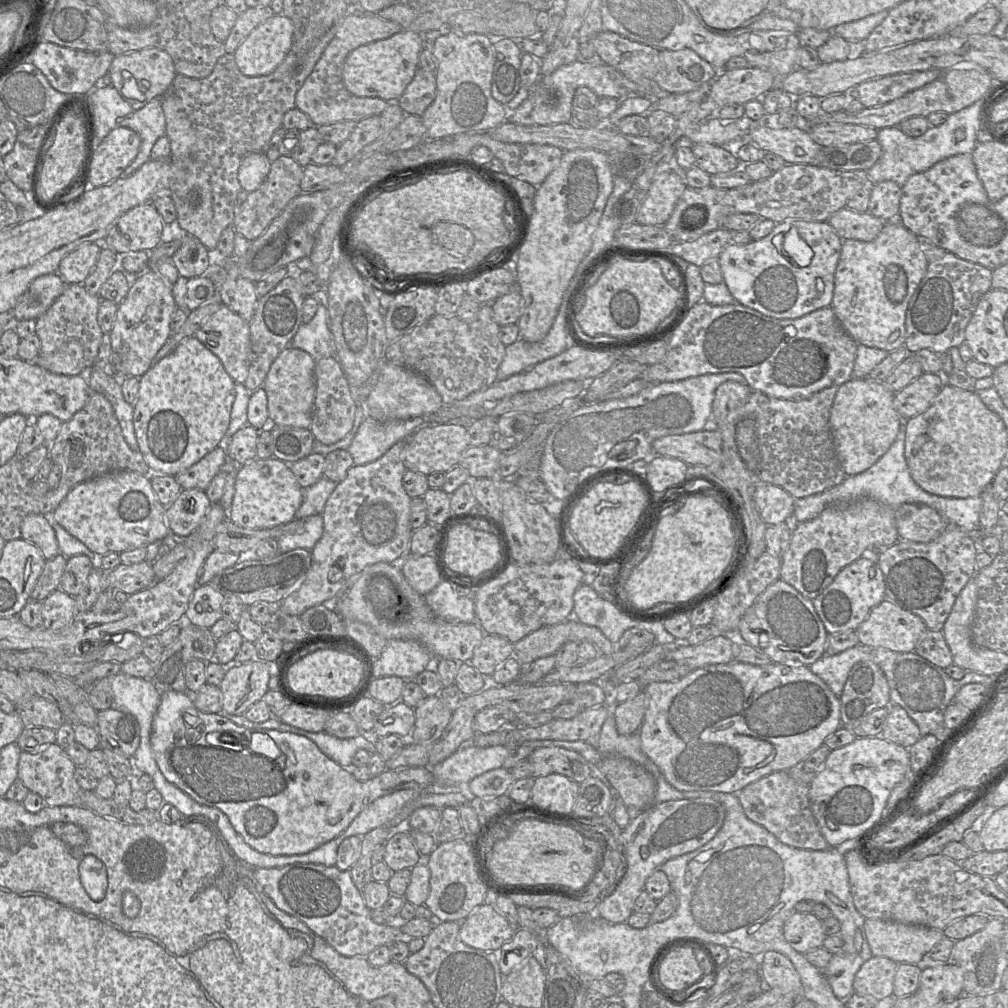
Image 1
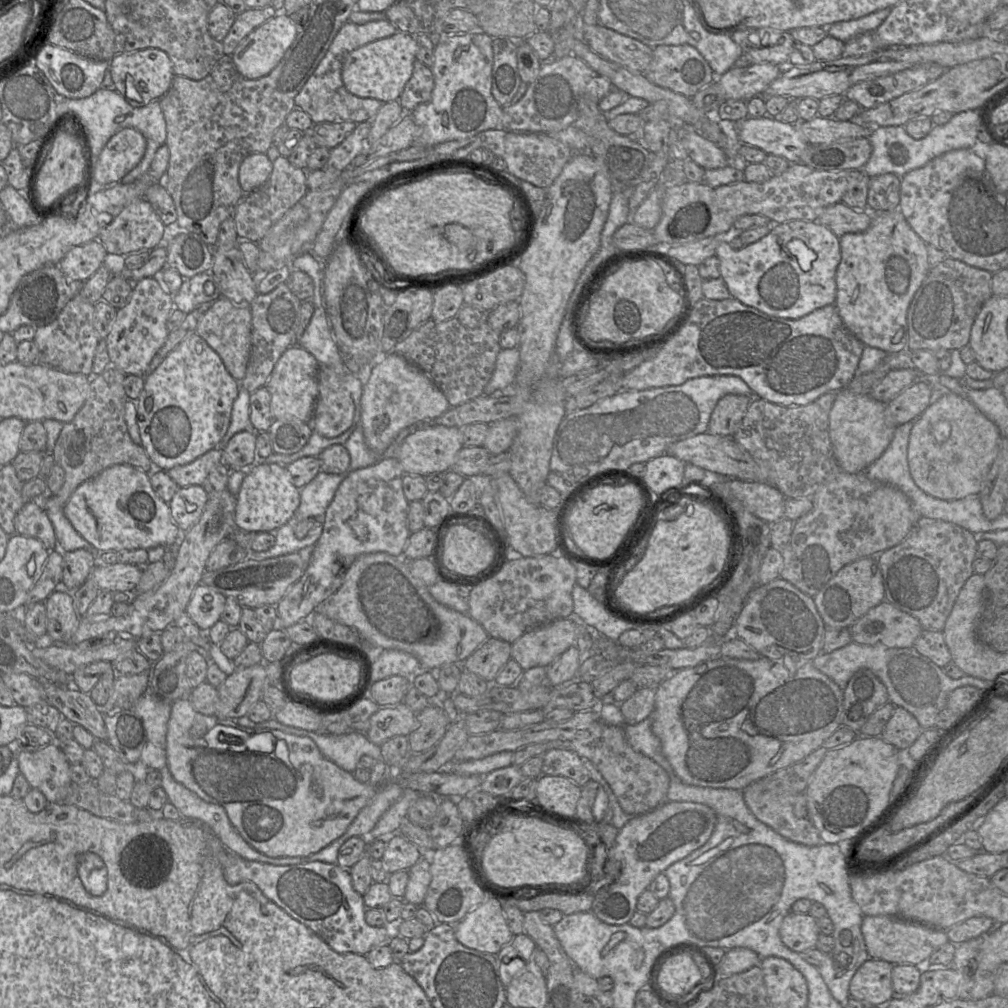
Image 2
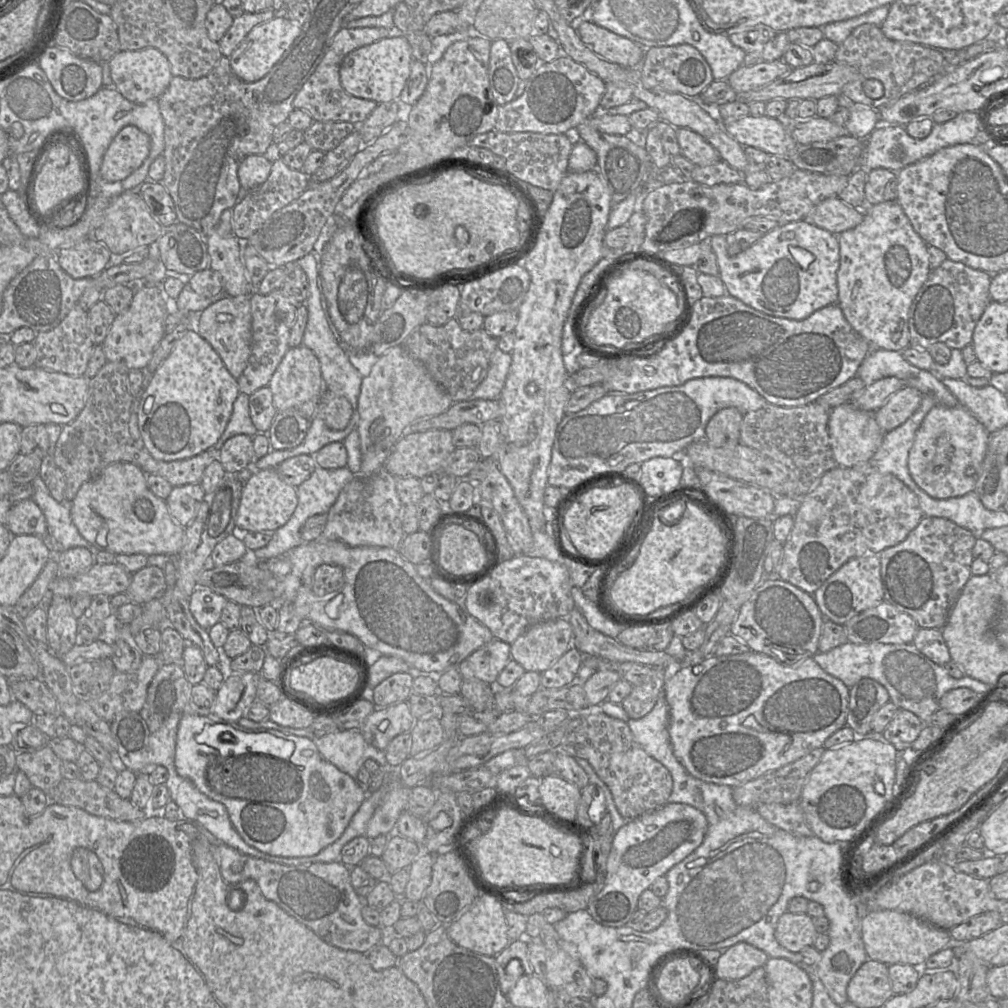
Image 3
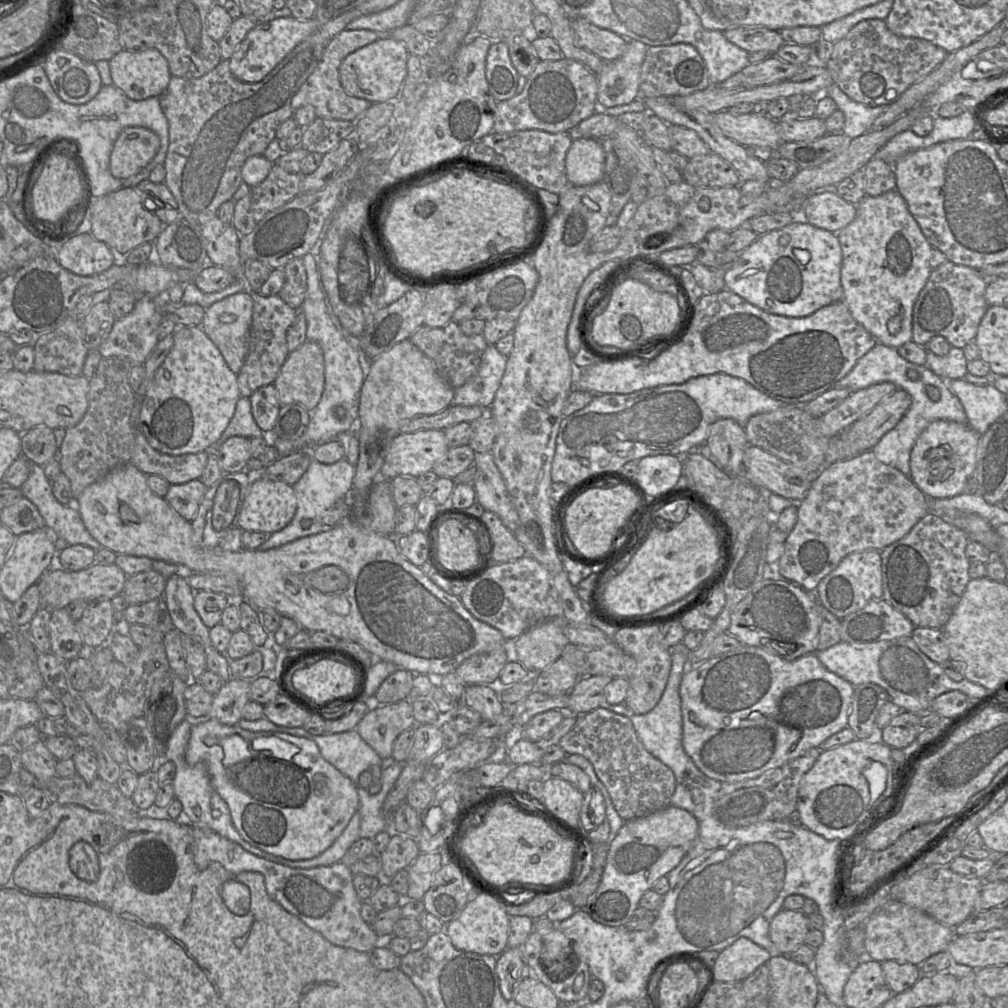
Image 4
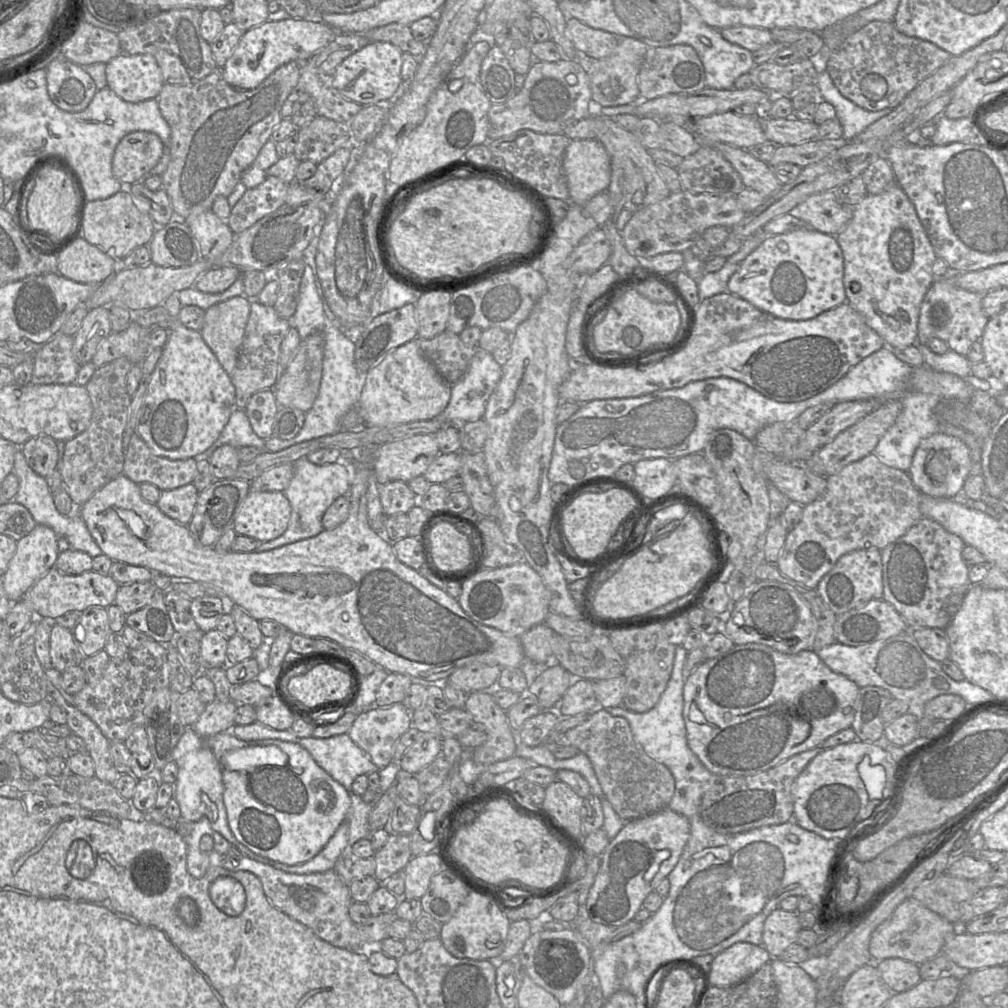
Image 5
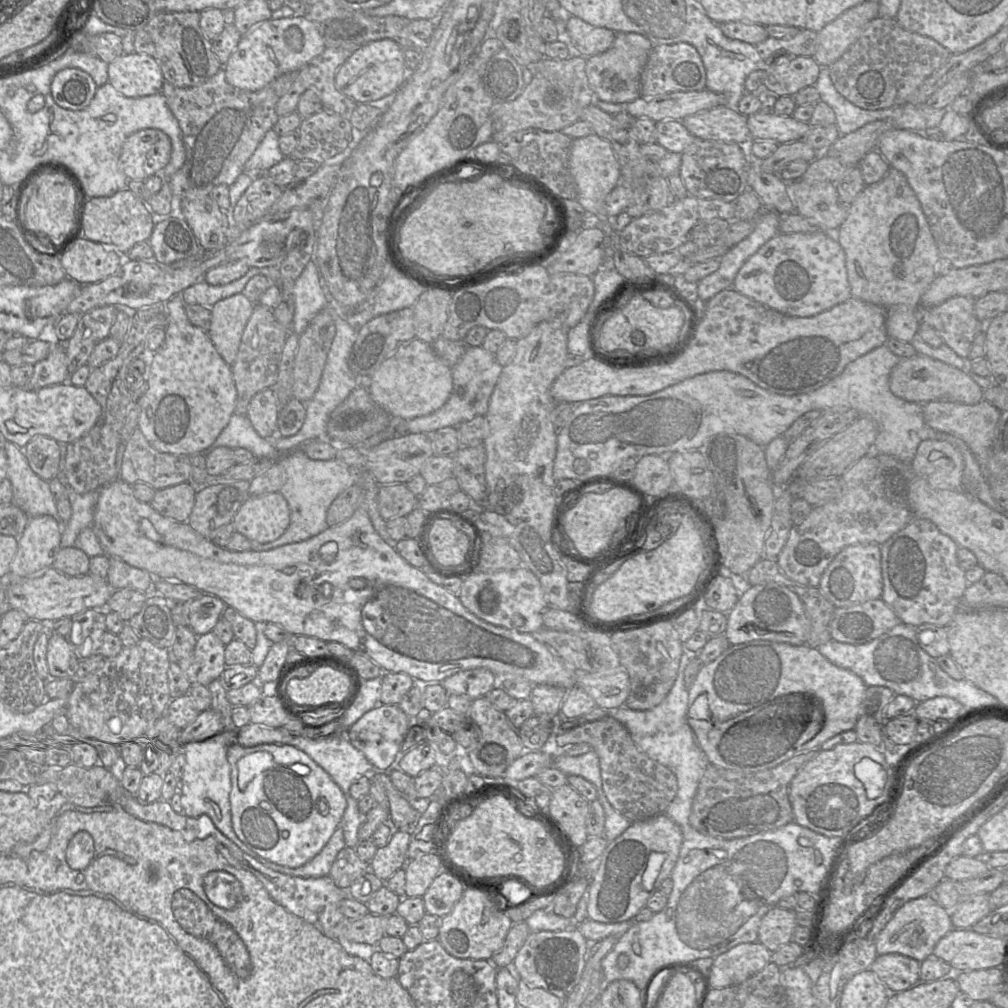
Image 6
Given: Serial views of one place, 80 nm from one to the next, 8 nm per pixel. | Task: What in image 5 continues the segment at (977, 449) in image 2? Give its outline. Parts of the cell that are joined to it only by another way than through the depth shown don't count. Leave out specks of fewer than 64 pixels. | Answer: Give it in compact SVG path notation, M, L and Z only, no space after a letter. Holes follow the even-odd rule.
M935 433L919 443L908 473L915 487L923 494L940 498L959 498L970 468L967 445L957 437Z

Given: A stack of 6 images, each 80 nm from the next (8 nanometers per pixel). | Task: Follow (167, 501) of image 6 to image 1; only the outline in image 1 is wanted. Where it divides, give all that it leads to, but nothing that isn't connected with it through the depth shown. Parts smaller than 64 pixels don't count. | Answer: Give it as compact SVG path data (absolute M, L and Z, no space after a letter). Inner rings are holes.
M182 489L175 501L166 507L170 532L178 538L188 537L202 523L211 505L204 490Z

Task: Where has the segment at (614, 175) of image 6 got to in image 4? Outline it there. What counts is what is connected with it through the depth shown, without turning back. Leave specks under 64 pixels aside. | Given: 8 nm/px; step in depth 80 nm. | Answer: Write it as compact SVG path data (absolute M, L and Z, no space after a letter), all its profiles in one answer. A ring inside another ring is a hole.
M596 139L573 140L565 159L566 176L573 186L600 183L605 172L605 152Z

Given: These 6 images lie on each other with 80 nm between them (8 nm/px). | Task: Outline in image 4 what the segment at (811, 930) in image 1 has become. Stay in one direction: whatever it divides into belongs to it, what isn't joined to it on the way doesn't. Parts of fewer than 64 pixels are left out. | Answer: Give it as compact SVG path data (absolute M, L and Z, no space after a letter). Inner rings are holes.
M783 908L770 922L769 937L782 955L788 955L805 943L809 930L807 915Z

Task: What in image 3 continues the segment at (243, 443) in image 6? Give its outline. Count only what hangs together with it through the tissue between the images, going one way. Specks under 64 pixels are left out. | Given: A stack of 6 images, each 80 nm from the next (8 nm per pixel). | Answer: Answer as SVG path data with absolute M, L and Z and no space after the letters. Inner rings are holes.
M240 392L234 402L228 425L212 450L218 454L225 442L235 435L245 434L254 437L257 433L260 432L256 429L250 417L249 396Z

